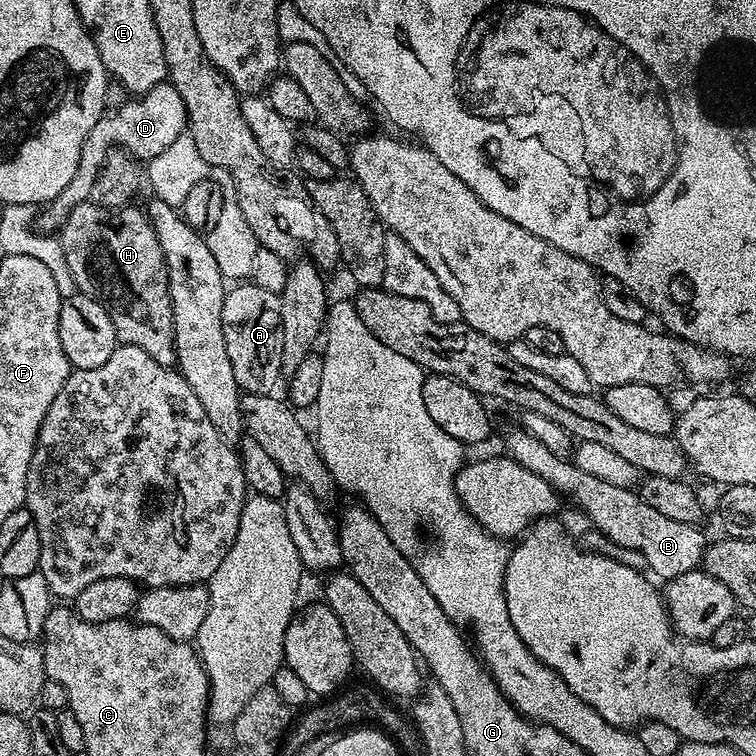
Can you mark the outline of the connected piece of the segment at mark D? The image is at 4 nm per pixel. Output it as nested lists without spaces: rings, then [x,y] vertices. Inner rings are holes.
[[[165,82],[154,86],[154,90],[137,95],[135,98],[129,99],[116,111],[109,111],[100,117],[98,122],[94,122],[94,130],[90,130],[90,134],[86,134],[86,142],[82,142],[82,158],[78,158],[78,170],[74,170],[74,178],[70,178],[70,186],[66,186],[66,190],[62,190],[62,194],[58,194],[58,198],[48,201],[39,209],[38,215],[35,217],[34,224],[39,231],[45,234],[59,233],[60,227],[68,220],[68,215],[74,206],[85,203],[91,197],[94,190],[94,182],[96,175],[100,172],[105,160],[110,155],[110,150],[120,149],[127,155],[131,156],[137,162],[149,162],[161,154],[162,150],[166,150],[179,135],[186,132],[188,127],[188,115],[186,114],[186,106],[182,102],[182,94],[178,94],[171,82]]]

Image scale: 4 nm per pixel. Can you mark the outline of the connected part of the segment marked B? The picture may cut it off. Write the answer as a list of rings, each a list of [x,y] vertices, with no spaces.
[[[519,426],[513,428],[513,432],[504,440],[505,449],[503,448],[503,451],[508,459],[518,462],[518,466],[526,466],[526,470],[530,470],[530,474],[538,474],[538,478],[546,478],[546,482],[550,482],[550,486],[554,486],[556,491],[563,494],[567,499],[569,496],[588,515],[589,522],[610,543],[617,544],[620,548],[629,548],[632,552],[641,552],[644,555],[645,562],[652,567],[653,573],[651,572],[651,575],[653,577],[661,576],[661,581],[667,582],[687,572],[697,571],[701,567],[706,539],[704,540],[703,534],[699,532],[701,529],[697,525],[674,522],[673,519],[658,514],[657,510],[654,510],[653,507],[648,506],[643,501],[639,491],[623,488],[622,486],[610,486],[610,482],[602,482],[599,478],[593,478],[591,474],[578,470],[578,466],[572,463],[571,459],[550,454],[550,450],[546,450],[546,446],[542,446],[542,442],[538,442],[538,438],[534,438],[529,432],[525,432],[523,428]]]

